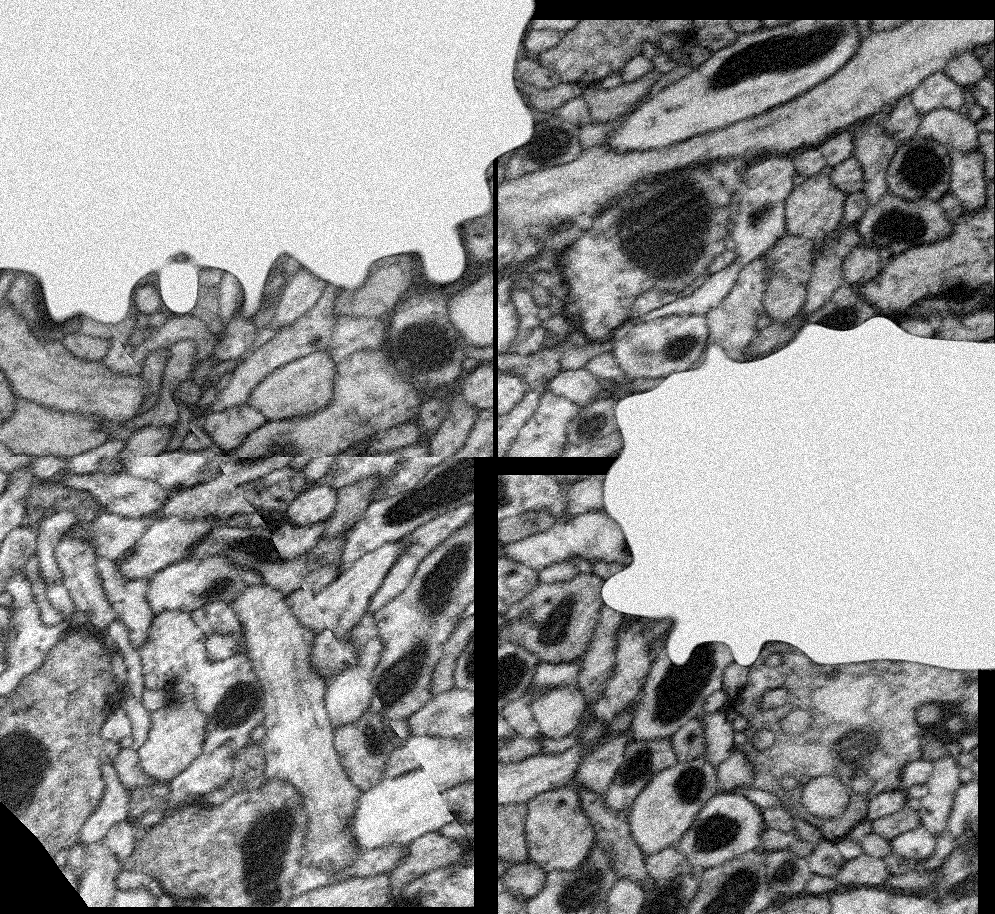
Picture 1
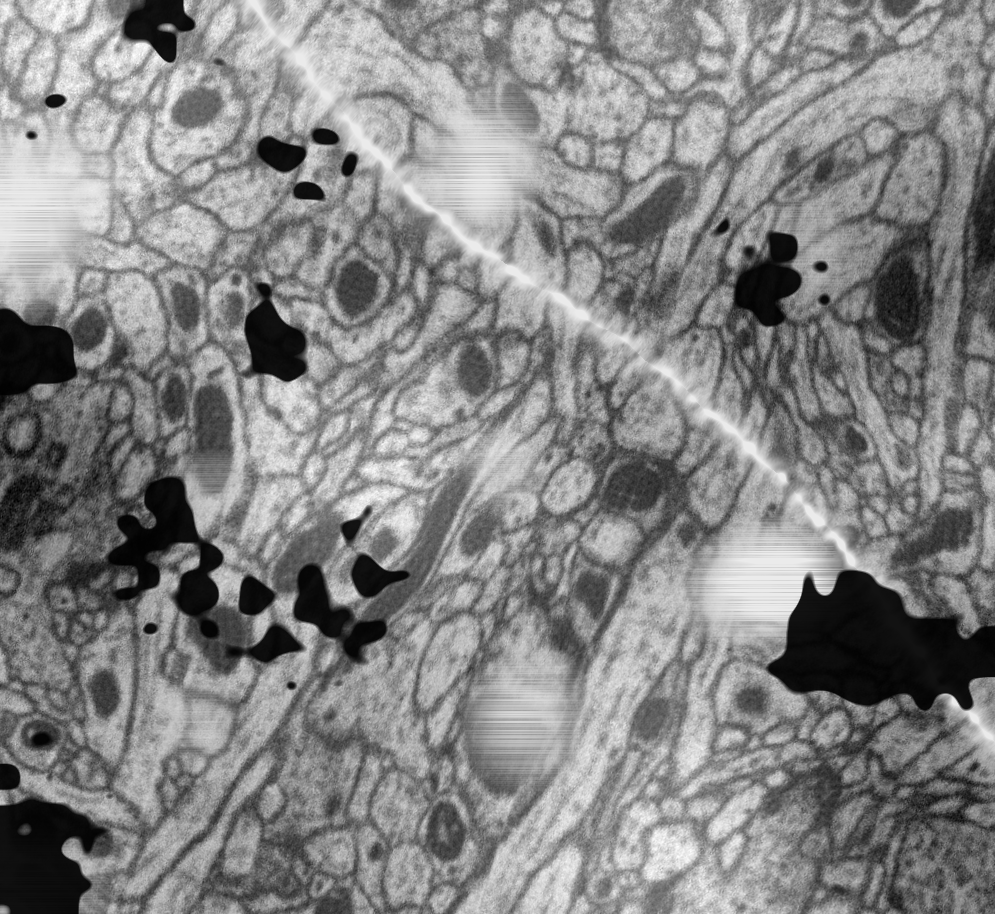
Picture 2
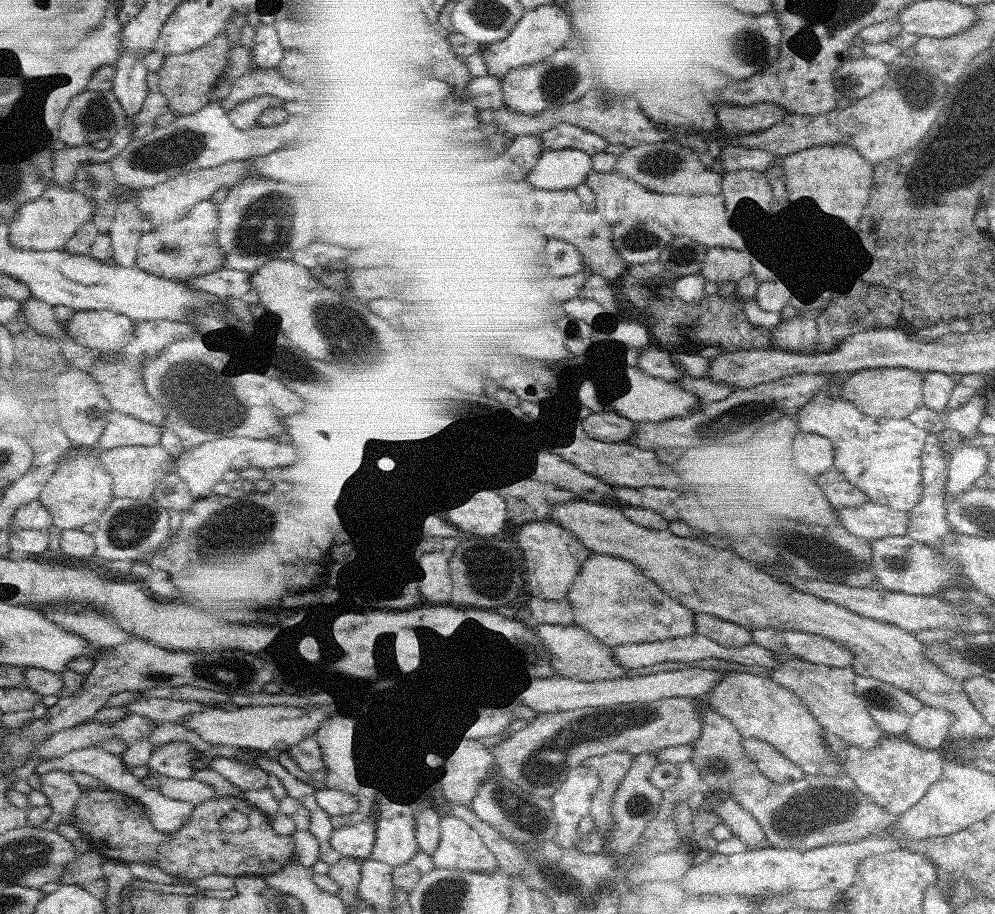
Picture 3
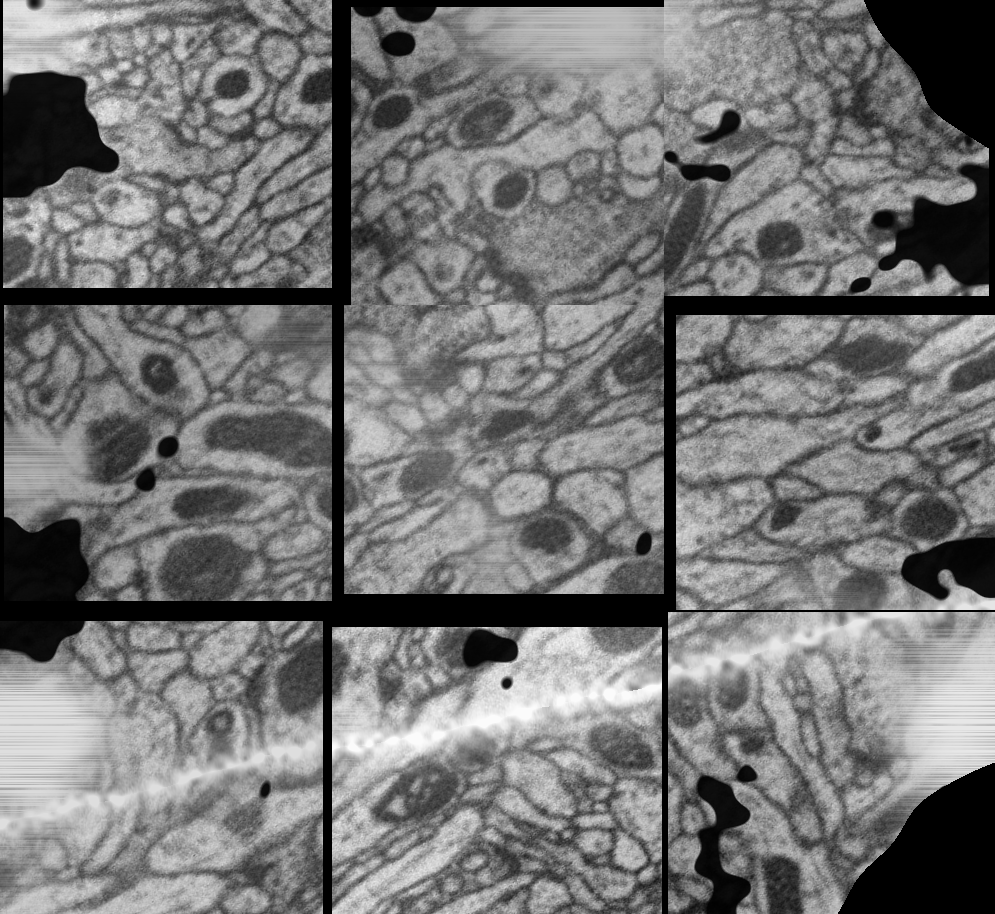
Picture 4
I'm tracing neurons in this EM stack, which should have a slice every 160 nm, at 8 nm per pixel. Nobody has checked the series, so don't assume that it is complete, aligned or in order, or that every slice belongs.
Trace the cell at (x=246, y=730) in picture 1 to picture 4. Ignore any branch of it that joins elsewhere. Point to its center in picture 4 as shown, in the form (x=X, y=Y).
(x=796, y=224)

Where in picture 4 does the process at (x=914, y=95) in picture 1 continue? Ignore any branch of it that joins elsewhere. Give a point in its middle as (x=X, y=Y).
(x=80, y=817)

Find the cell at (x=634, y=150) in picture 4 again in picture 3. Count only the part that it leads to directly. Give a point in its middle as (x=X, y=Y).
(x=774, y=295)

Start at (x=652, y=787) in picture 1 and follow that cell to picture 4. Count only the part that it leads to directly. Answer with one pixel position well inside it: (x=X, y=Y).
(x=279, y=53)

